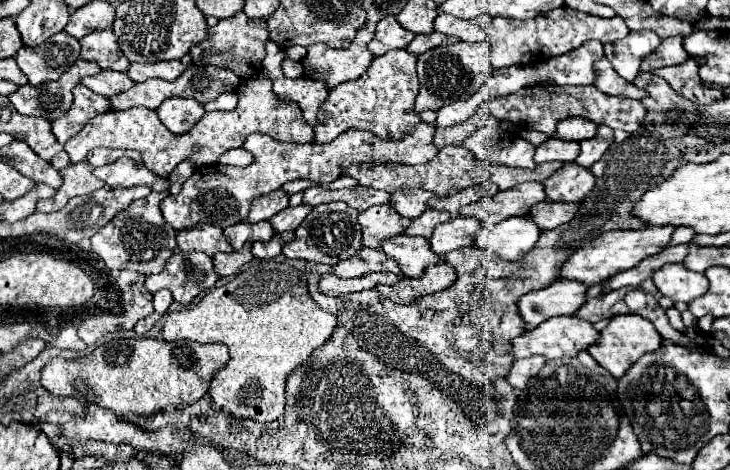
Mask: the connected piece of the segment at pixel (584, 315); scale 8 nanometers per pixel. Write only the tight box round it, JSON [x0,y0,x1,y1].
[574,287,632,323]

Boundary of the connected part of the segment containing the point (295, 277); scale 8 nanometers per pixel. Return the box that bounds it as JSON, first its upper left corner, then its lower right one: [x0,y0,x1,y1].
[162,259,336,421]

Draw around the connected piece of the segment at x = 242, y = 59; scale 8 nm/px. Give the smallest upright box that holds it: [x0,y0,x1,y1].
[190,11,268,79]

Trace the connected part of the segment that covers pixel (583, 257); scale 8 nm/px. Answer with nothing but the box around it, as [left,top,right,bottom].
[560,227,674,287]

